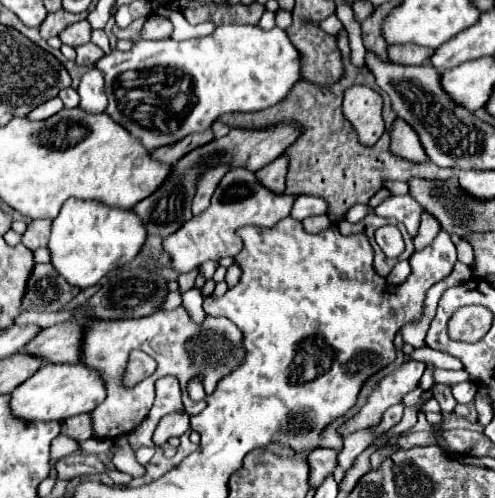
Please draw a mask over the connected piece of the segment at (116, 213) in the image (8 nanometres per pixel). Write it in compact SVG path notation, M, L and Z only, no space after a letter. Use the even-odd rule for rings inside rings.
M71 198L61 208L61 214L53 220L49 250L51 262L69 284L89 288L97 284L107 272L131 262L143 248L147 230L141 218L133 210L121 210L105 206L99 200L77 200Z

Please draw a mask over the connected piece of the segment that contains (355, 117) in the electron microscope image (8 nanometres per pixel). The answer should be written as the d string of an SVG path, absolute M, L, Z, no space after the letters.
M351 86L345 90L343 110L345 118L359 132L359 140L365 146L373 146L385 132L385 124L381 118L381 96L365 86Z

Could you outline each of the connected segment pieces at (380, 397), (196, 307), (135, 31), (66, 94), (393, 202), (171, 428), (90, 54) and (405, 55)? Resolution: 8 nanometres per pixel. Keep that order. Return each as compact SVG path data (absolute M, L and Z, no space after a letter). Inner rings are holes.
M407 362L397 372L383 378L375 388L375 392L371 394L367 406L363 406L353 418L349 418L341 426L341 434L351 434L355 430L375 426L389 406L399 404L407 392L419 386L423 370L425 370L425 362Z
M191 288L183 294L183 306L189 310L191 318L195 320L199 316L199 320L195 322L201 322L205 318L205 310L201 308L201 302L203 302L203 296L201 296L201 288ZM197 314L197 316L195 316Z
M139 18L137 22L133 22L129 28L125 28L125 30L117 30L117 26L113 26L113 34L121 40L131 40L131 42L137 42L139 40L139 34L141 34L141 28L143 28L143 24L145 24L145 18Z
M69 88L69 90L61 90L61 96L59 96L61 100L63 100L63 106L65 108L74 108L79 105L79 95L74 88Z
M391 194L389 198L385 198L377 208L375 208L375 214L377 216L385 216L385 218L397 218L399 222L405 224L407 232L411 236L417 234L419 230L419 222L421 222L421 206L409 196L409 194L403 194L403 196L395 196Z
M169 414L159 422L153 434L153 444L161 448L163 444L167 444L171 436L183 436L187 430L189 430L189 414Z
M87 42L87 44L83 44L83 46L77 48L77 64L79 64L79 66L89 68L89 66L93 66L101 56L103 56L103 50L101 50L99 46L95 46L93 42Z
M391 44L389 46L389 60L397 64L427 64L435 50L415 46L415 44Z

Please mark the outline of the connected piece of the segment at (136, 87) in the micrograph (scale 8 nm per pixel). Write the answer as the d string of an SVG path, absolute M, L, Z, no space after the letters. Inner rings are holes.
M251 24L217 26L217 30L215 30L213 34L203 36L203 38L197 38L197 40L183 40L183 42L175 42L175 40L159 40L159 42L139 40L129 52L113 50L111 54L103 56L103 58L97 62L97 68L103 70L103 74L105 74L105 92L107 92L107 98L109 98L107 114L109 114L115 122L119 122L121 126L125 126L133 136L141 138L141 142L143 142L149 150L157 150L157 148L161 148L161 146L165 146L165 144L173 144L173 142L177 142L179 138L185 138L187 134L193 134L193 132L205 132L221 114L227 114L227 112L257 112L257 110L275 106L275 104L279 104L279 102L289 94L289 90L303 78L303 76L301 76L301 54L299 54L299 50L291 44L291 40L287 38L287 32L281 30L281 28L261 30L259 26L251 26Z

